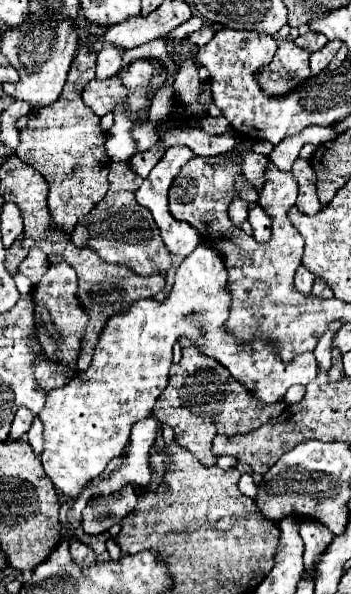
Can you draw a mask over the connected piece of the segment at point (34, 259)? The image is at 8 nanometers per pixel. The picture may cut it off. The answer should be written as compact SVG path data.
M32 248L30 254L22 260L22 264L18 266L18 272L22 272L24 276L28 276L32 282L40 282L40 278L46 274L48 270L48 258L42 250Z

